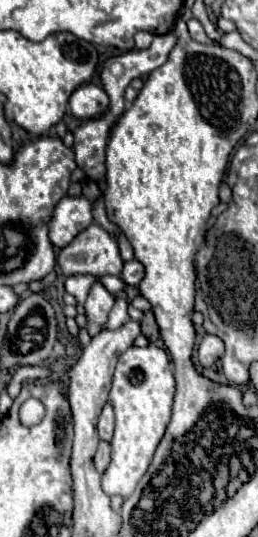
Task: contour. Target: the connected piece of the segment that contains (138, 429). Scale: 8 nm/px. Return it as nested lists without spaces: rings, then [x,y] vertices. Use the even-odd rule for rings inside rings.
[[[130,347],[118,359],[110,403],[116,413],[116,429],[112,437],[112,459],[102,475],[102,489],[108,495],[128,497],[146,473],[154,449],[158,447],[172,413],[176,381],[172,375],[168,353],[160,347]]]

